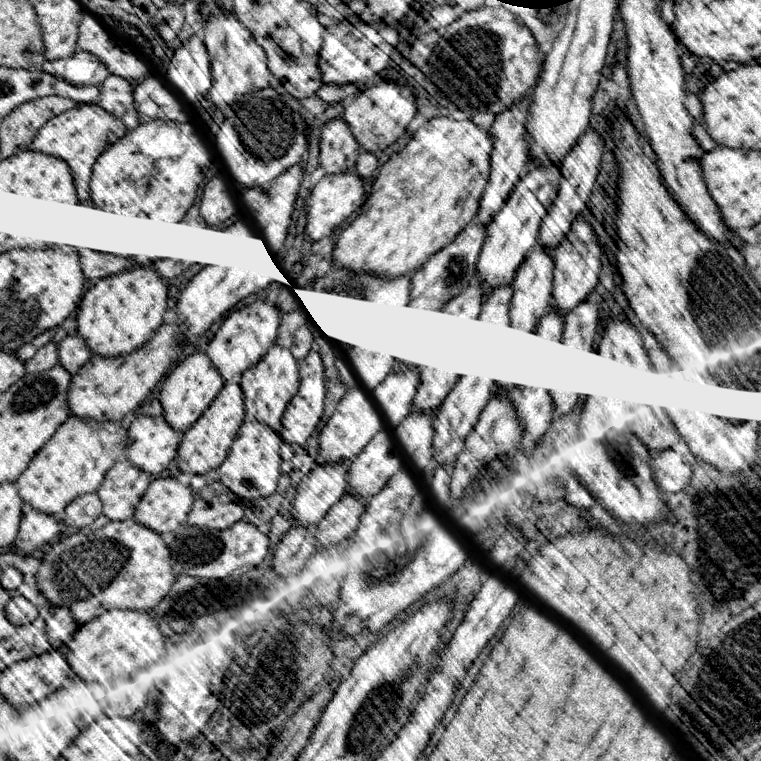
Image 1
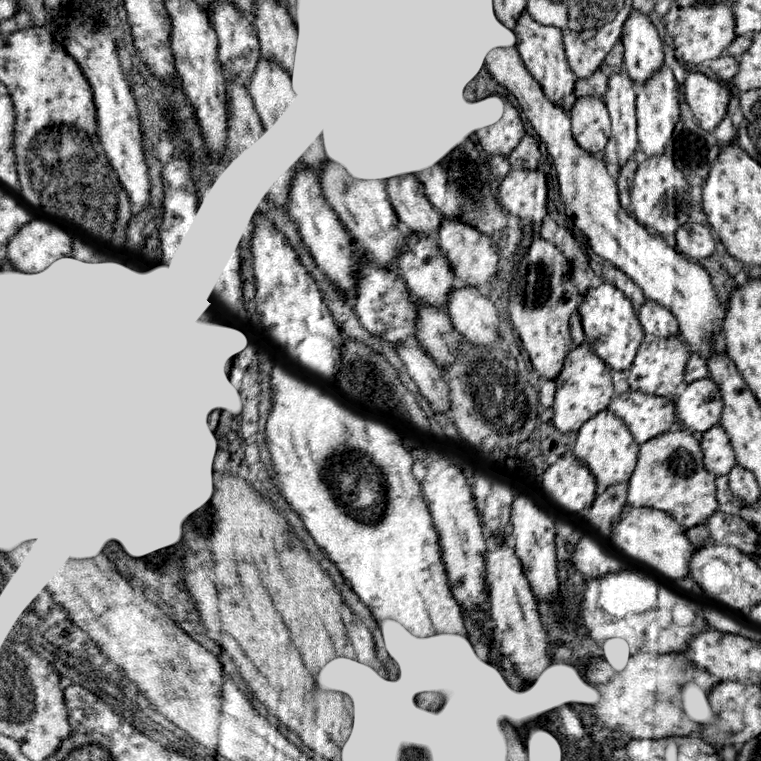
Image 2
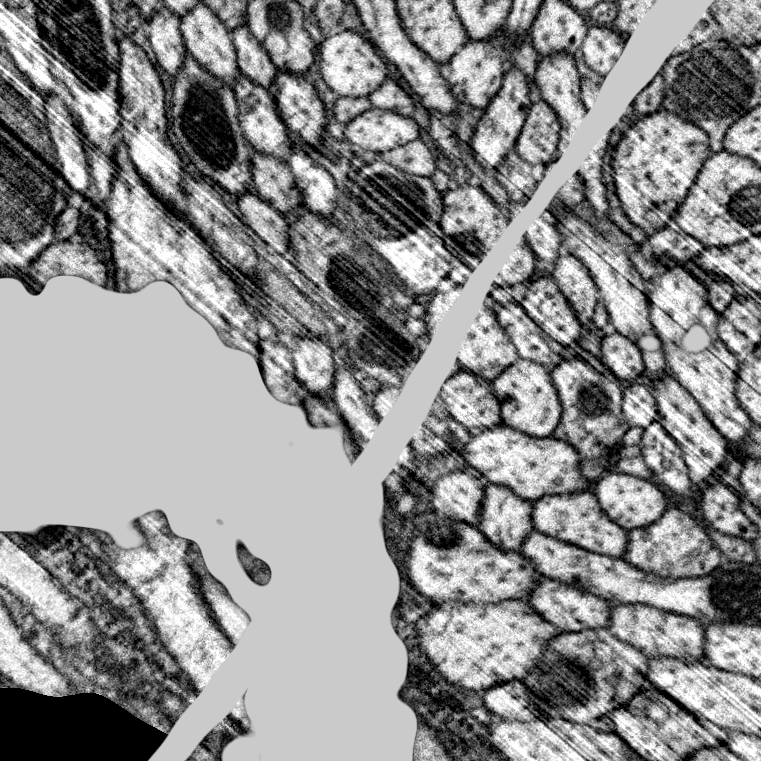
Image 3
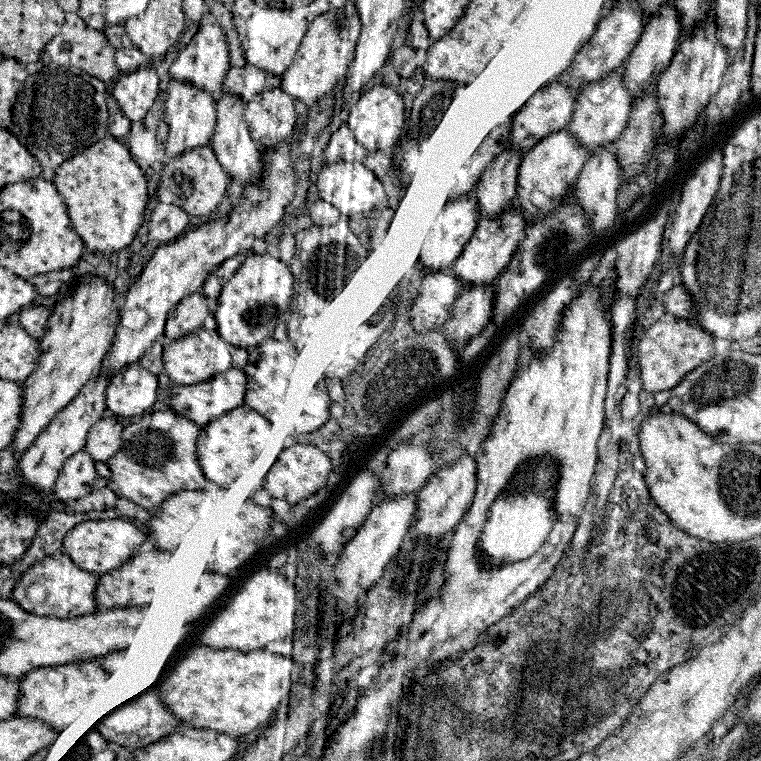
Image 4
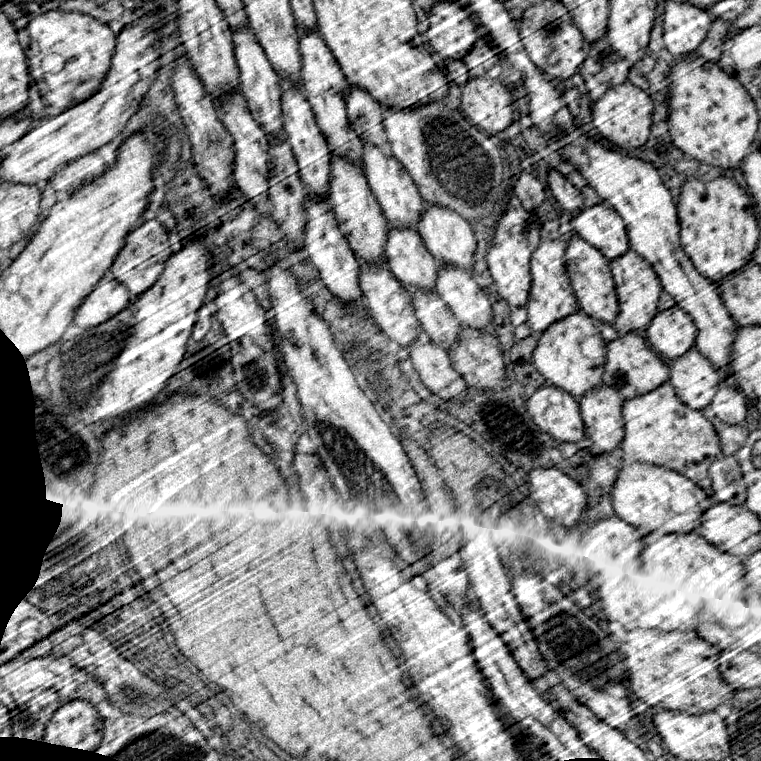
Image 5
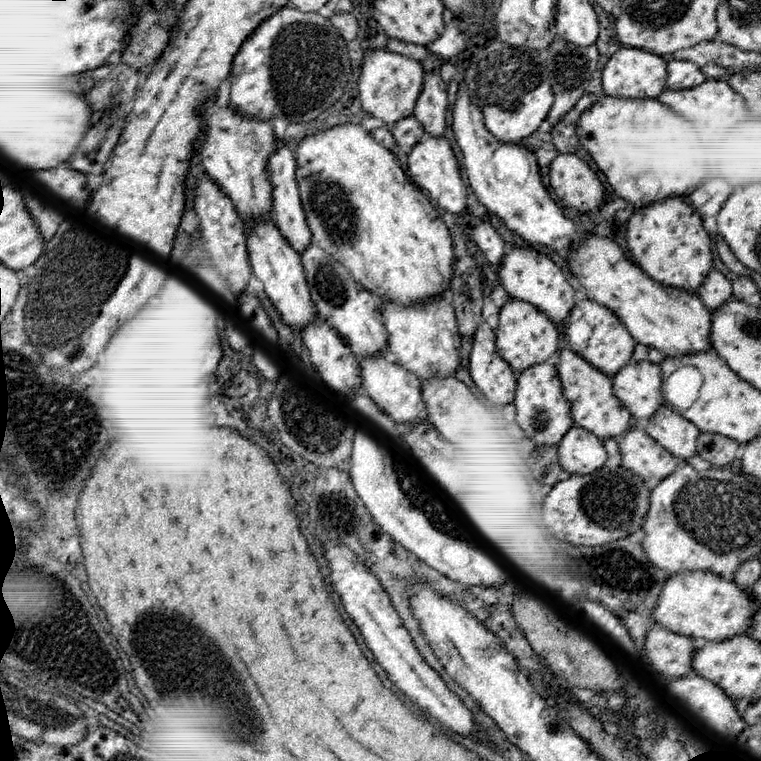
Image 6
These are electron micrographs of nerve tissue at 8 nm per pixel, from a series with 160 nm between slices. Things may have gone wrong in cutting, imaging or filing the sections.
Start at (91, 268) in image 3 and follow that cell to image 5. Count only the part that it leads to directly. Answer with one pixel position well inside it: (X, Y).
(142, 262)

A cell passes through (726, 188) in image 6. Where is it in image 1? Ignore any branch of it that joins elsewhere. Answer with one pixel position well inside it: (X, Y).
(96, 265)

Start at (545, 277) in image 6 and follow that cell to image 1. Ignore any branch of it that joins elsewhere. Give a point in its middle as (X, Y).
(244, 338)

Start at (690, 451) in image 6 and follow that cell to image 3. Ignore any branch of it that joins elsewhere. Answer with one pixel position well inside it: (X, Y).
(639, 408)

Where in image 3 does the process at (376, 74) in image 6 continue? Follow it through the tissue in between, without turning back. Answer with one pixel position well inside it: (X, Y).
(351, 65)

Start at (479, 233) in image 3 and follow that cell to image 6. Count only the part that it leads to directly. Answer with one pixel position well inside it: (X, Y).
(594, 406)

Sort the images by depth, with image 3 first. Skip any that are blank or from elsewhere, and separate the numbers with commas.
3, 4, 2, 5, 1, 6

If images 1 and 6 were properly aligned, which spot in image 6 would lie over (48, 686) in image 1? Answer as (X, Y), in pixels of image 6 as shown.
(748, 632)

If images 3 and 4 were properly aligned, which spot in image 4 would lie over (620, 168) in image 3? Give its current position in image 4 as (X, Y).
(140, 207)

